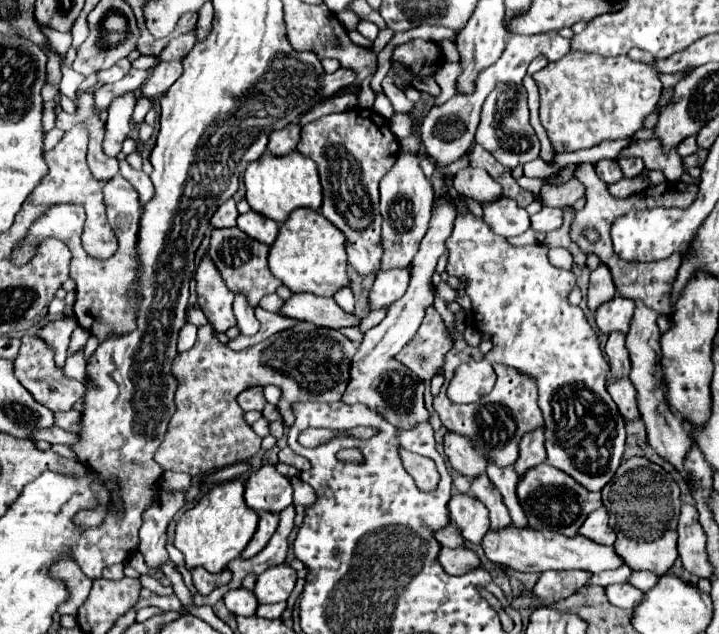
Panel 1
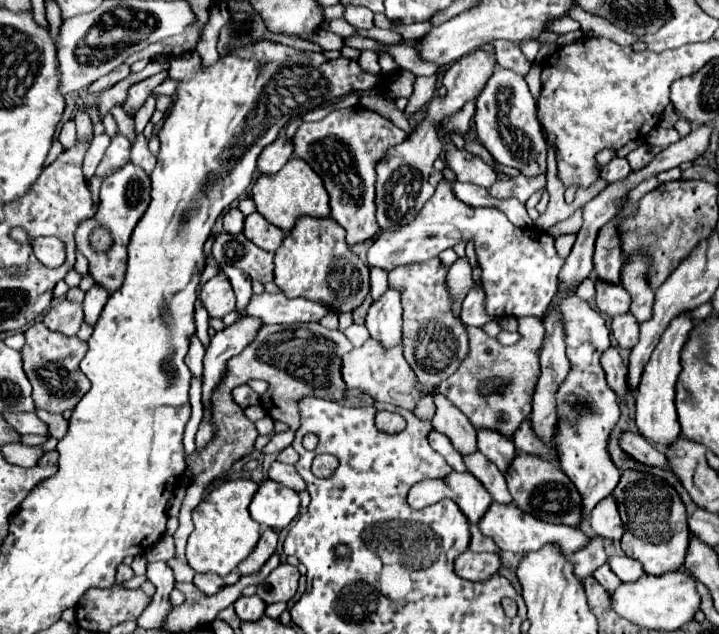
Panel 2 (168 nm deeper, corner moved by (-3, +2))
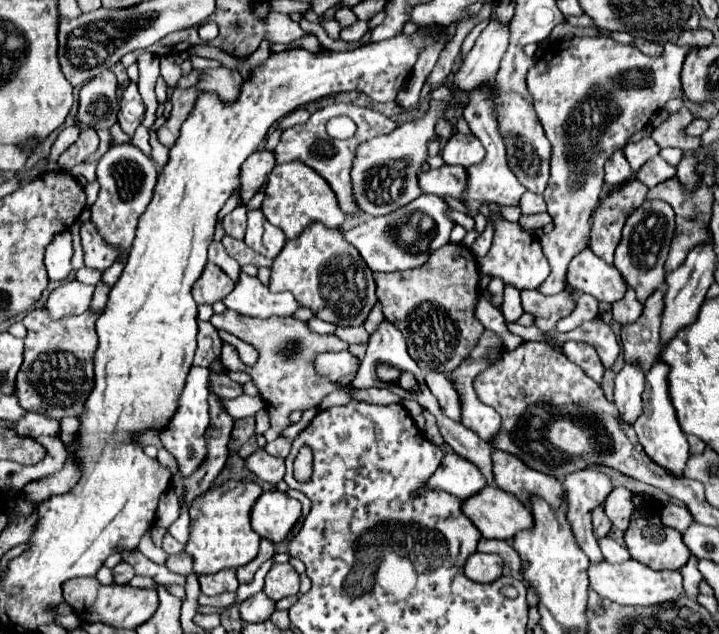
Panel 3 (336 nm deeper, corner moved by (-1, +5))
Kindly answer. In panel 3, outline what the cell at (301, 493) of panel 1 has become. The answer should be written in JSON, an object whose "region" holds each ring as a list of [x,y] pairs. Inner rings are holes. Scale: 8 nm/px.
{"region":[[[264,449],[254,451],[248,459],[244,459],[244,463],[260,481],[274,485],[284,477],[284,461],[268,455]]]}

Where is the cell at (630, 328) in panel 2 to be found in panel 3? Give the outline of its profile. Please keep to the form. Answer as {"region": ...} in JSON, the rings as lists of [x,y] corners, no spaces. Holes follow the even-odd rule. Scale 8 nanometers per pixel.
{"region":[[[630,285],[626,291],[626,297],[622,297],[618,303],[612,305],[612,313],[614,313],[614,321],[618,321],[620,325],[634,323],[642,313],[642,303],[636,299],[636,293]]]}

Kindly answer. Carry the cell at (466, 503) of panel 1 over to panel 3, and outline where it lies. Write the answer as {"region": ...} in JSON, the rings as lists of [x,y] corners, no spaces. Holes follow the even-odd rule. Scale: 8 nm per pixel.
{"region":[[[446,451],[440,467],[430,477],[428,485],[432,489],[448,491],[458,499],[466,499],[486,485],[486,477],[468,459],[454,455],[454,451]]]}

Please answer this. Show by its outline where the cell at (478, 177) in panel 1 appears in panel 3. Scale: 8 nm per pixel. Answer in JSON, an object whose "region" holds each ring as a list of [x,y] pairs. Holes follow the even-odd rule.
{"region":[[[456,131],[452,135],[452,139],[448,139],[448,143],[442,151],[442,157],[448,165],[470,167],[470,165],[476,165],[482,161],[484,147],[474,135],[464,135],[464,133]]]}

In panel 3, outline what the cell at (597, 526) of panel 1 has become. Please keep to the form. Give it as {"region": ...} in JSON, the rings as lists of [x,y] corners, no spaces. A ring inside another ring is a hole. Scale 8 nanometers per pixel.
{"region":[[[616,487],[608,497],[606,497],[606,515],[610,517],[612,525],[616,525],[618,529],[626,531],[628,525],[630,525],[630,519],[636,511],[636,505],[634,505],[634,497],[636,493],[628,491],[626,487]]]}

